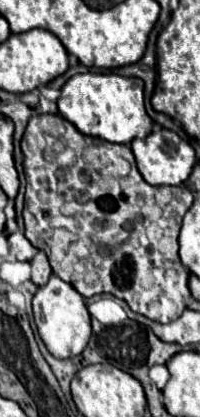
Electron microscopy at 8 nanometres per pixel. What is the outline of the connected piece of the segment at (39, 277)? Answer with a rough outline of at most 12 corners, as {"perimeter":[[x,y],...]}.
{"perimeter":[[43,251],[31,261],[31,281],[41,287],[51,277]]}

